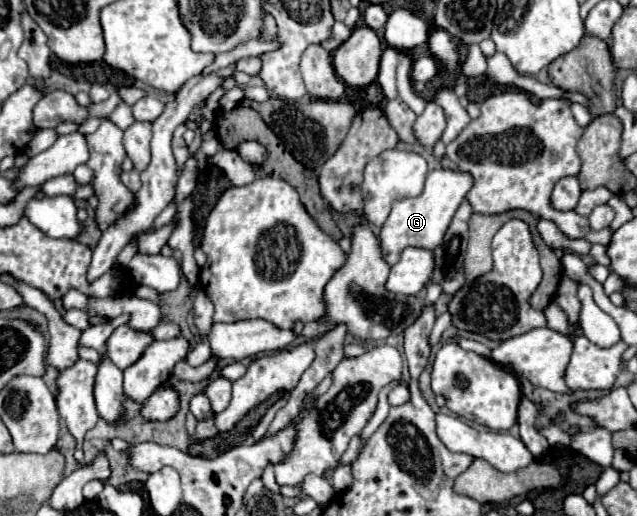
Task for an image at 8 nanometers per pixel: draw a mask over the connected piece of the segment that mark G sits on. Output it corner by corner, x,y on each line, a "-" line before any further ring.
435,169
435,171
431,171
425,179
425,189
419,197
403,199
399,205
393,205
391,215
385,221
385,225
381,227
381,235
379,235
383,259
389,265
395,265
405,247
435,249
443,241
443,235
445,235
457,207
461,205
461,201
465,199
465,195
469,193
471,187
473,187
473,175
471,173
457,171
457,169

